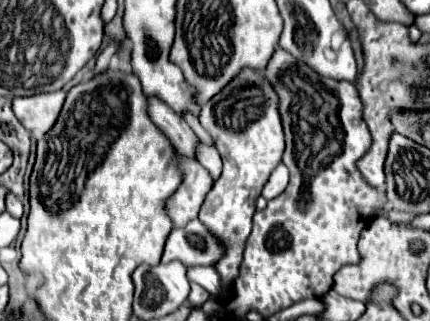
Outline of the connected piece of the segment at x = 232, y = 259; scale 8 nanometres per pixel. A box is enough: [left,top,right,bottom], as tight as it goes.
[200,69,284,303]

